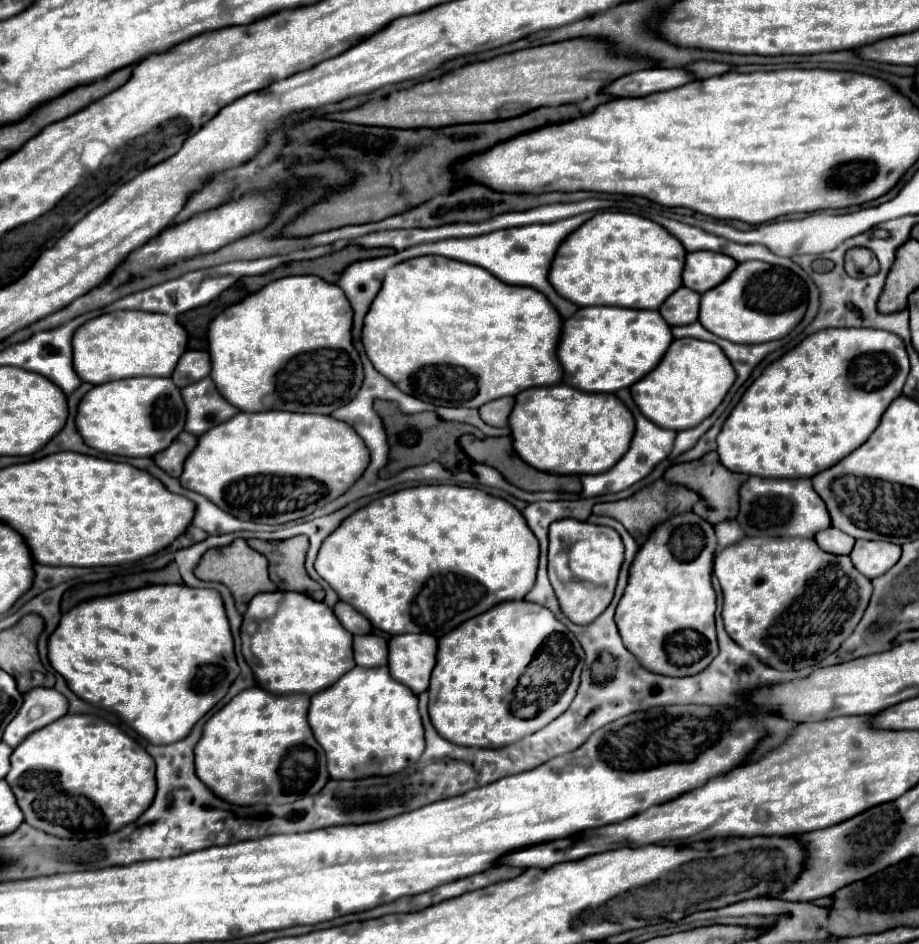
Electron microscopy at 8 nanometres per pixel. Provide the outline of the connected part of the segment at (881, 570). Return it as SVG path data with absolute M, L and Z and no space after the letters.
M855 540L853 552L849 556L853 566L869 580L873 580L885 574L885 570L889 570L897 562L901 548L883 540Z

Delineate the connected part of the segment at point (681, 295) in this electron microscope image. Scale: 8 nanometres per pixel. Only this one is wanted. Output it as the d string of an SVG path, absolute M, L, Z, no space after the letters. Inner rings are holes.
M681 286L675 290L659 308L661 316L669 326L681 326L681 324L691 324L697 320L697 310L699 310L699 294Z

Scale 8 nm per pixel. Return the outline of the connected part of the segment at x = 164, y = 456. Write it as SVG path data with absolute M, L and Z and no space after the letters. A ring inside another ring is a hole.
M183 432L183 438L175 438L173 444L167 450L163 450L161 454L155 454L153 460L161 470L179 478L181 470L183 470L183 462L189 456L189 452L195 448L195 444L197 444L197 436Z

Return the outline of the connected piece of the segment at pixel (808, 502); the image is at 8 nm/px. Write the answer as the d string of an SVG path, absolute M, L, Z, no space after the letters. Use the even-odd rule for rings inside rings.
M749 478L741 486L741 510L737 522L747 536L799 536L813 538L817 530L831 526L825 502L813 490L809 478L793 480L771 480L771 478Z

